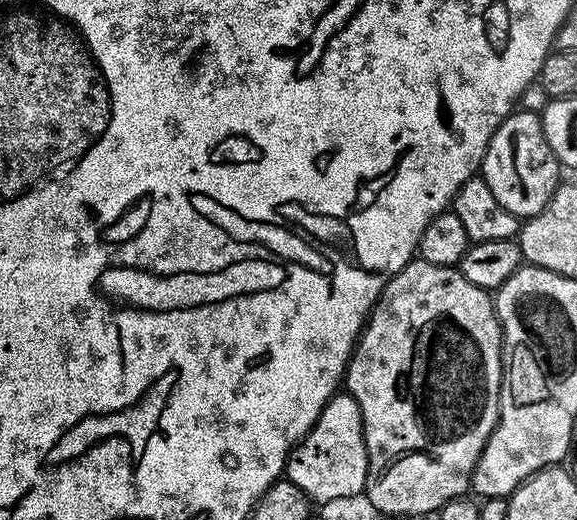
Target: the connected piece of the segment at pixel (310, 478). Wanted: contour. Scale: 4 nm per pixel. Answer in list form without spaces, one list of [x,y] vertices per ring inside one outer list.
[[[338,391],[323,407],[319,419],[311,427],[311,431],[302,437],[289,452],[285,464],[284,476],[299,491],[306,493],[313,503],[322,503],[331,499],[346,498],[351,495],[364,494],[365,480],[369,474],[369,456],[365,446],[365,432],[363,431],[363,415],[359,403],[348,391]]]

